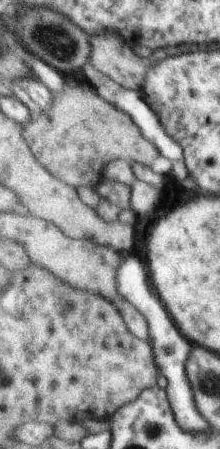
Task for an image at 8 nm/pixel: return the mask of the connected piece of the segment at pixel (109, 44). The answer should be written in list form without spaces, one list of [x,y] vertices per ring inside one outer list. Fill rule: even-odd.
[[[117,32],[103,34],[102,36],[92,36],[91,41],[93,42],[94,47],[91,65],[96,67],[102,74],[105,74],[108,78],[111,78],[114,82],[118,83],[118,85],[123,86],[124,88],[128,87],[130,90],[142,89],[147,72],[155,62],[167,59],[176,54],[194,53],[200,49],[197,44],[182,43],[182,45],[159,48],[151,53],[149,57],[140,58],[134,51],[131,51],[131,45],[128,45]]]

